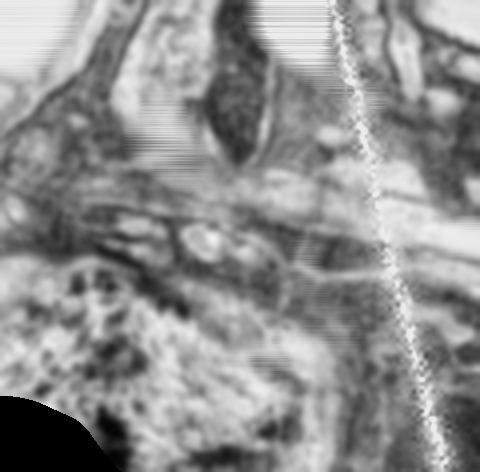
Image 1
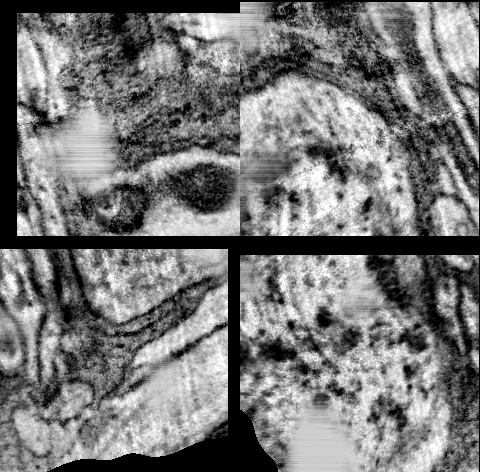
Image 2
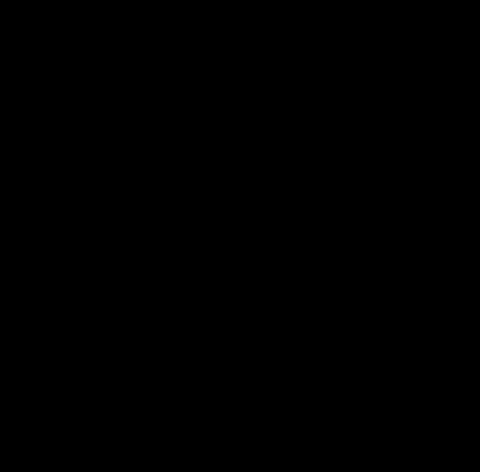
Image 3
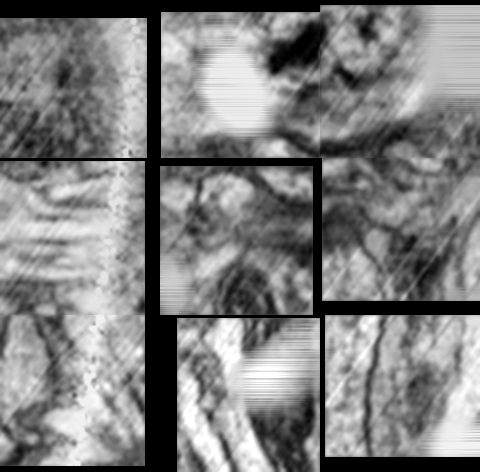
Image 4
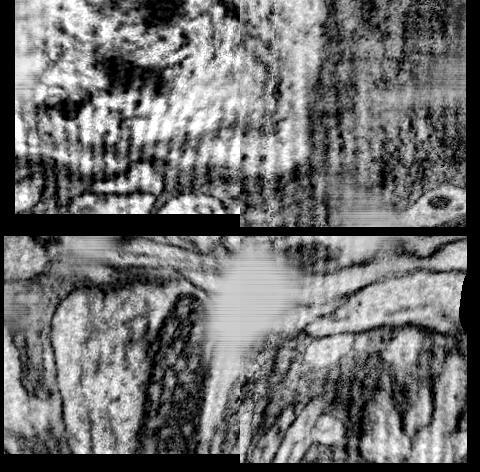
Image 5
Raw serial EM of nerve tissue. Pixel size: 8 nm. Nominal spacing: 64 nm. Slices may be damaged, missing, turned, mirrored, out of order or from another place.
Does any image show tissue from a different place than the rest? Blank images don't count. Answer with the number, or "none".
none

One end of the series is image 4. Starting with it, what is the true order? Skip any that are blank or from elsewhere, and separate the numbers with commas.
4, 5, 1, 2

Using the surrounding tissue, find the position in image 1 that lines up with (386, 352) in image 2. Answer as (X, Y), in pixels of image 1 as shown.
(96, 309)

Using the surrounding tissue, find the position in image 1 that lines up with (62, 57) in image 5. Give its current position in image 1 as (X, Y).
(49, 368)

